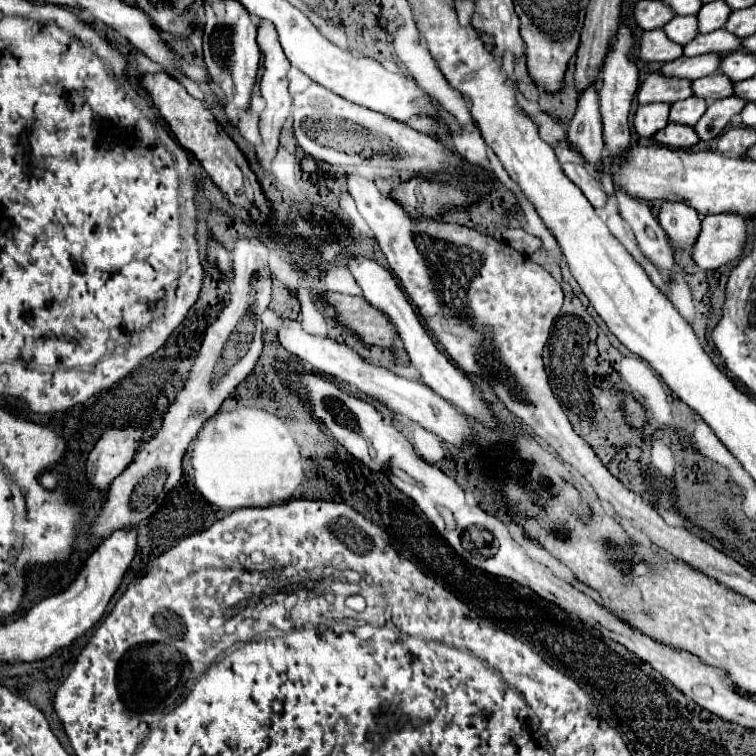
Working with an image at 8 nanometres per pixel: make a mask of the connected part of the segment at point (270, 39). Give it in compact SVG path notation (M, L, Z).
M258 20L258 36L256 36L256 40L258 40L258 46L260 46L262 56L264 56L264 74L262 74L262 80L260 80L260 90L262 90L262 98L266 100L266 108L260 114L260 126L258 126L260 128L260 136L262 136L262 146L256 148L256 154L258 154L260 166L268 172L270 170L270 162L276 156L276 150L278 150L278 138L280 138L282 124L288 118L290 106L292 106L292 98L288 94L288 78L286 78L286 74L290 70L290 62L282 52L282 46L278 42L278 34L276 34L276 28L274 28L272 22Z

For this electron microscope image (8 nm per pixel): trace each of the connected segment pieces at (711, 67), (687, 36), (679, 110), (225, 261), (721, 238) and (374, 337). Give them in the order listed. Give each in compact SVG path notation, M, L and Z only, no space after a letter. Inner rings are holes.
M704 54L704 56L694 56L694 58L680 56L678 60L662 64L662 68L658 72L666 78L696 80L710 72L716 72L718 62L720 62L720 54Z
M674 16L662 30L672 42L684 46L696 38L696 16Z
M690 96L686 100L680 100L676 104L670 106L670 114L668 114L668 122L670 124L688 124L694 126L696 120L700 120L700 116L704 114L704 100L696 100L696 96Z
M212 240L210 246L208 246L208 250L210 250L208 258L210 258L218 268L222 268L224 272L230 272L230 254L224 250L224 246L222 246L220 242Z
M710 214L694 244L692 258L700 268L714 270L738 260L746 246L746 218L740 214Z
M326 292L322 296L336 308L338 322L354 330L364 342L380 348L394 348L396 330L392 322L388 326L388 316L374 308L368 300L336 292Z

